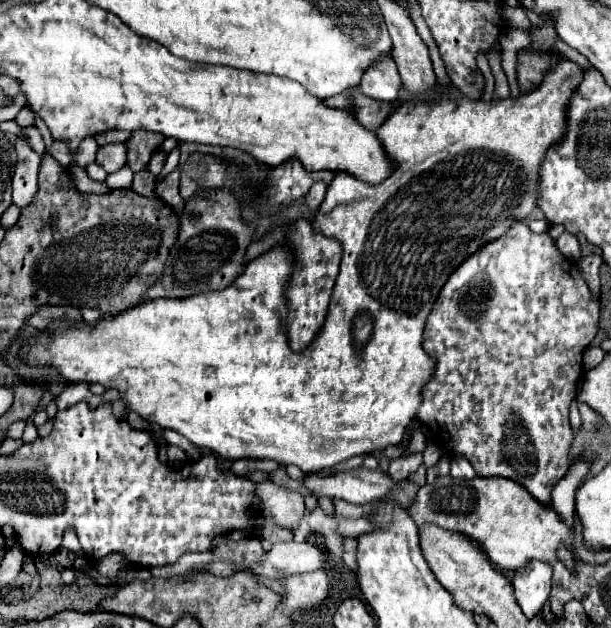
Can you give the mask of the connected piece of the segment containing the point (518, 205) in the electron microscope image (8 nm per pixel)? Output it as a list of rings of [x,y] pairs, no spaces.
[[[563,60],[545,74],[545,80],[541,82],[539,88],[535,88],[527,94],[519,94],[519,98],[491,100],[491,102],[469,100],[469,98],[463,98],[463,100],[445,98],[445,100],[435,102],[435,104],[421,104],[419,102],[419,104],[403,104],[401,108],[397,108],[397,112],[393,112],[383,122],[383,126],[377,130],[377,136],[379,136],[385,152],[389,154],[391,160],[397,162],[397,170],[379,186],[365,184],[365,182],[361,182],[349,174],[339,172],[327,190],[327,196],[325,196],[325,200],[317,212],[317,218],[313,220],[315,230],[321,230],[325,236],[337,238],[343,244],[343,260],[341,260],[341,272],[339,272],[337,282],[335,282],[335,292],[331,296],[327,322],[325,322],[323,330],[319,332],[319,336],[309,344],[309,348],[303,354],[295,354],[287,344],[287,334],[285,334],[285,324],[283,324],[283,320],[285,320],[283,310],[287,310],[287,306],[285,306],[283,292],[287,288],[287,280],[291,276],[293,266],[291,266],[289,250],[285,250],[283,246],[277,246],[277,248],[257,256],[255,260],[251,260],[249,266],[245,268],[243,276],[239,276],[225,290],[205,292],[205,294],[197,294],[197,296],[191,296],[185,300],[165,300],[165,298],[149,300],[149,302],[143,302],[139,306],[133,306],[133,308],[121,312],[113,320],[99,320],[97,326],[87,324],[87,322],[75,322],[73,326],[69,326],[67,322],[53,322],[51,328],[47,328],[47,332],[45,332],[47,336],[31,339],[31,346],[28,341],[24,342],[19,347],[19,356],[22,360],[27,360],[29,366],[41,366],[41,364],[53,366],[63,378],[67,378],[71,382],[99,382],[105,388],[117,390],[127,400],[129,408],[135,410],[145,420],[155,422],[163,428],[171,428],[171,430],[183,434],[185,438],[189,438],[195,446],[209,448],[209,450],[213,450],[213,454],[217,454],[225,460],[269,458],[269,460],[277,460],[279,464],[285,464],[285,466],[295,464],[303,472],[313,472],[313,470],[321,470],[321,468],[333,468],[335,464],[345,462],[353,456],[361,456],[367,452],[383,450],[387,446],[403,444],[405,430],[417,412],[417,404],[421,404],[421,384],[425,384],[425,380],[429,378],[429,372],[433,372],[433,360],[429,360],[429,356],[425,356],[425,350],[421,348],[421,336],[423,336],[427,314],[433,308],[433,300],[437,300],[437,292],[441,290],[445,280],[451,276],[451,272],[467,256],[477,252],[489,240],[495,240],[501,234],[505,234],[509,224],[523,222],[537,208],[537,204],[535,204],[535,200],[537,200],[537,168],[539,168],[547,148],[551,148],[551,144],[559,142],[563,132],[565,132],[565,110],[563,108],[565,108],[565,102],[569,100],[569,94],[579,84],[579,80],[581,80],[581,68],[575,62]]]

